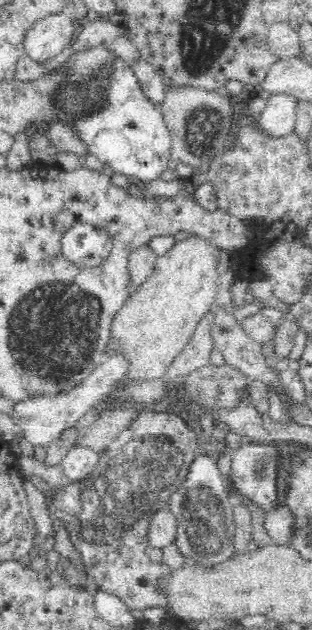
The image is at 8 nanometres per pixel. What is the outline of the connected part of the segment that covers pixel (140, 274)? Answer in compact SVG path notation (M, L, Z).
M146 245L135 247L127 260L128 299L135 294L153 273L155 253Z

